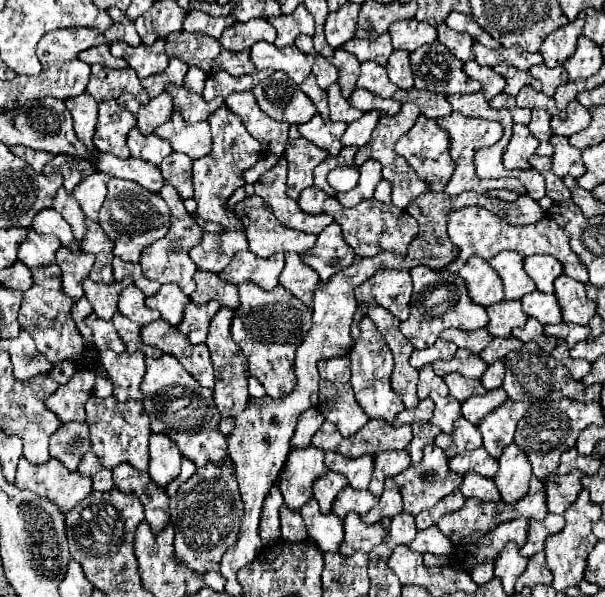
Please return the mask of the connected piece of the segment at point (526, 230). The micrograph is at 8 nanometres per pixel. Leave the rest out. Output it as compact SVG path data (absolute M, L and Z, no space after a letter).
M464 207L458 209L450 215L448 221L448 235L452 239L452 243L458 247L458 257L444 269L440 271L452 271L458 273L460 267L470 259L470 257L482 257L482 259L490 259L494 255L498 255L500 251L516 251L522 257L528 255L536 255L536 253L546 253L546 255L554 255L562 267L564 267L564 275L580 281L580 283L588 283L588 271L582 265L582 261L578 259L578 255L570 249L568 245L568 237L566 233L556 225L556 221L552 217L544 217L542 221L534 223L534 225L510 225L506 221L502 221L502 217L490 213L484 207Z

